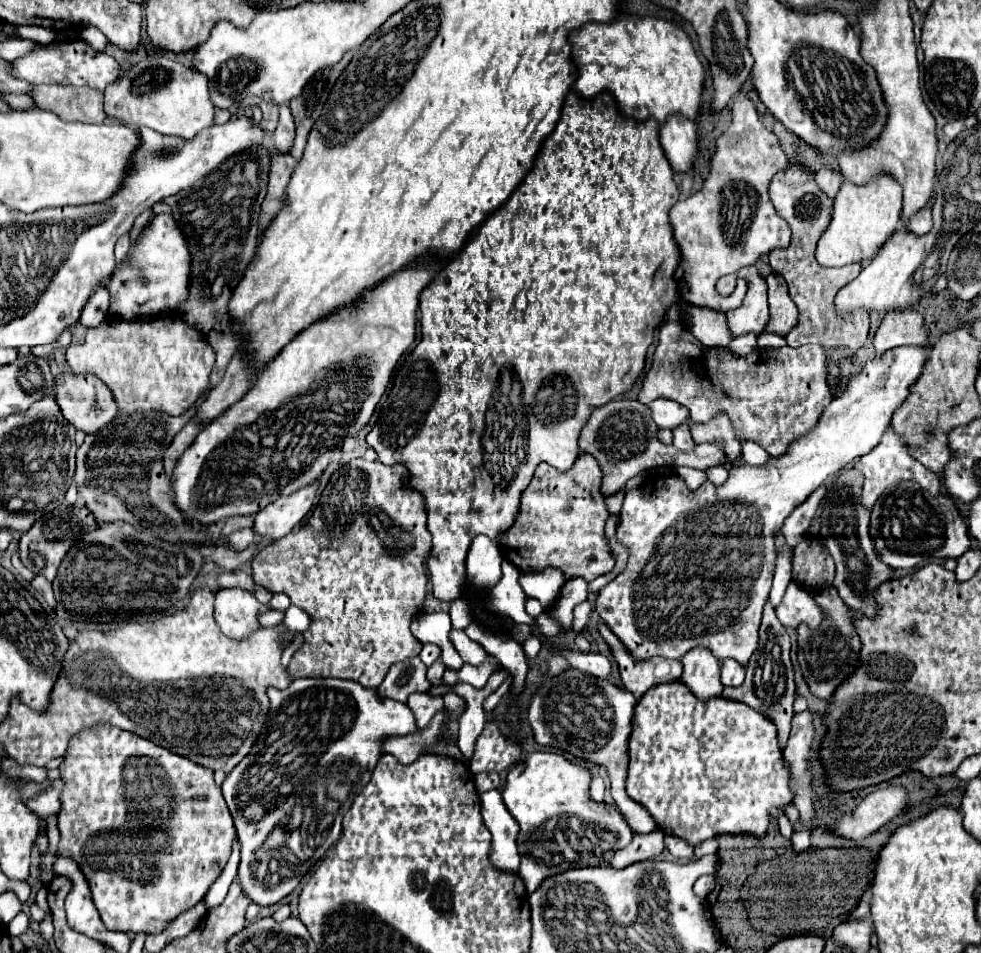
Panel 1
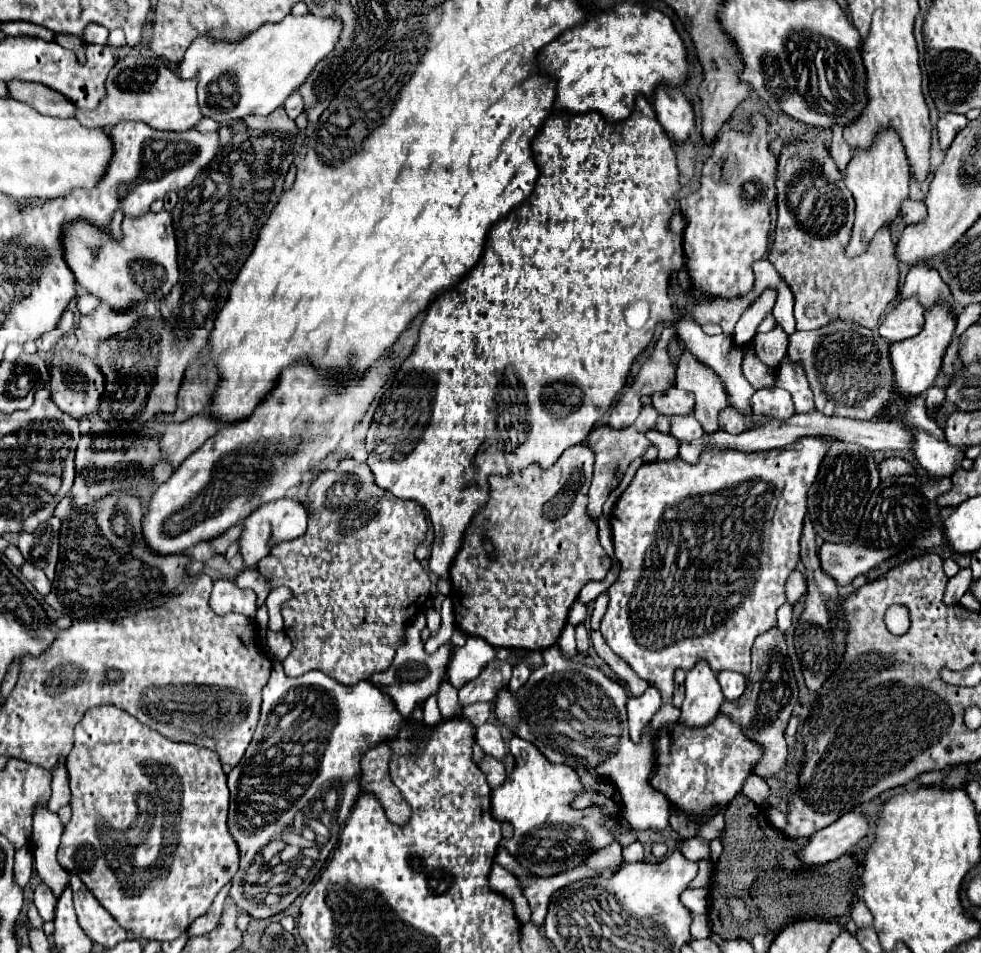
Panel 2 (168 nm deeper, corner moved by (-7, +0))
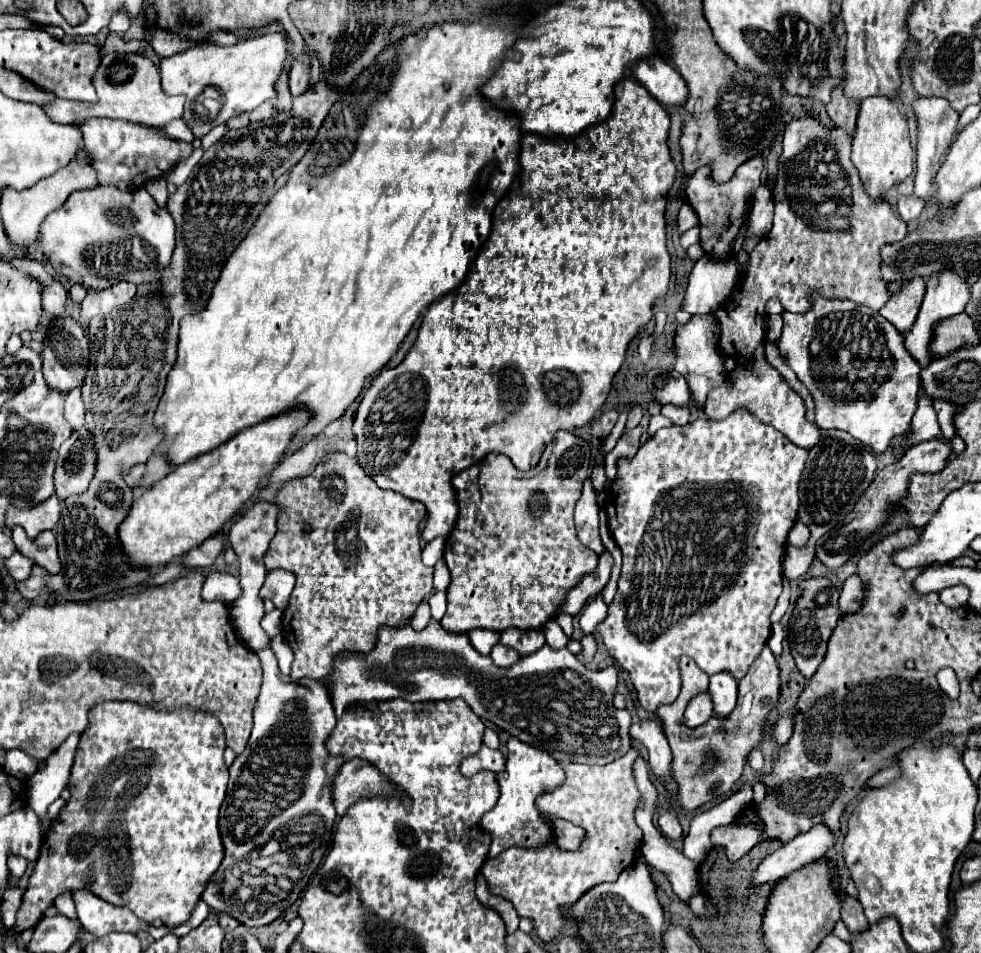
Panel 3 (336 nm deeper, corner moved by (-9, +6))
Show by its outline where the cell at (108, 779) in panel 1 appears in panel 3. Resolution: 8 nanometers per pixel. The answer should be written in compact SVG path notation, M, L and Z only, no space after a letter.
M103 701L103 703L95 705L89 711L89 725L83 731L77 753L75 753L75 763L73 763L71 779L69 779L71 799L61 809L59 817L51 825L51 833L47 833L47 839L43 841L41 855L39 855L35 871L29 879L29 887L23 895L23 907L19 909L19 921L15 923L15 931L33 927L43 917L43 911L49 905L53 905L53 901L59 893L75 891L75 889L89 889L91 893L95 893L97 897L105 899L111 905L129 907L145 923L153 923L155 919L161 919L167 929L175 929L181 923L185 923L191 917L195 903L201 901L201 895L203 895L207 883L213 879L215 871L221 867L221 861L225 857L225 849L223 849L223 841L221 841L221 833L219 833L219 809L225 799L229 771L223 763L223 751L225 751L223 727L213 715L191 713L189 709L179 709L173 713L159 713L151 707L141 707L131 701Z

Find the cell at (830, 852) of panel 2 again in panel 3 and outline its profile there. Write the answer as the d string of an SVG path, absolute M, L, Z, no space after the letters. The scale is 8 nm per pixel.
M813 825L807 833L799 833L775 853L767 855L753 875L753 883L779 881L785 875L825 857L835 847L835 831L827 825Z

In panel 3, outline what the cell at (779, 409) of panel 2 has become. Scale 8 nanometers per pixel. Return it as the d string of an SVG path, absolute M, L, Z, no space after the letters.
M815 117L797 119L785 127L783 153L779 157L779 173L773 191L773 201L775 201L773 227L749 253L751 261L749 261L747 275L739 281L733 295L715 313L715 317L721 323L721 351L727 359L725 361L727 383L723 391L713 391L709 395L703 409L709 419L725 419L731 413L745 409L761 423L773 425L777 431L781 431L799 447L811 449L819 441L817 427L805 419L803 399L787 385L781 373L765 361L764 318L755 317L763 315L765 303L773 297L781 301L784 310L792 313L811 311L813 293L819 293L821 297L827 299L851 299L859 305L867 305L871 311L879 311L889 301L891 297L889 283L881 277L881 247L901 241L907 235L907 227L905 221L899 219L899 215L885 199L871 199L863 191L863 185L859 181L859 175L849 155L851 155L851 137L845 131L825 127Z

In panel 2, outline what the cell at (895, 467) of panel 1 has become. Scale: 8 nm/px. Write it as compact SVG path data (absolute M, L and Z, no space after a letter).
M897 457L883 461L883 463L879 465L879 471L881 471L881 479L887 479L887 477L891 477L891 475L913 475L913 473L915 473L907 461L897 459Z

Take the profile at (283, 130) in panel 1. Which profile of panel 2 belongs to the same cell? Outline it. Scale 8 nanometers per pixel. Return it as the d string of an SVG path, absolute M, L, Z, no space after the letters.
M295 91L295 93L291 93L291 95L287 97L287 101L285 101L285 111L287 111L287 115L289 115L291 119L297 119L297 117L301 115L301 111L303 111L303 101L301 101L301 93L299 93L299 91Z

